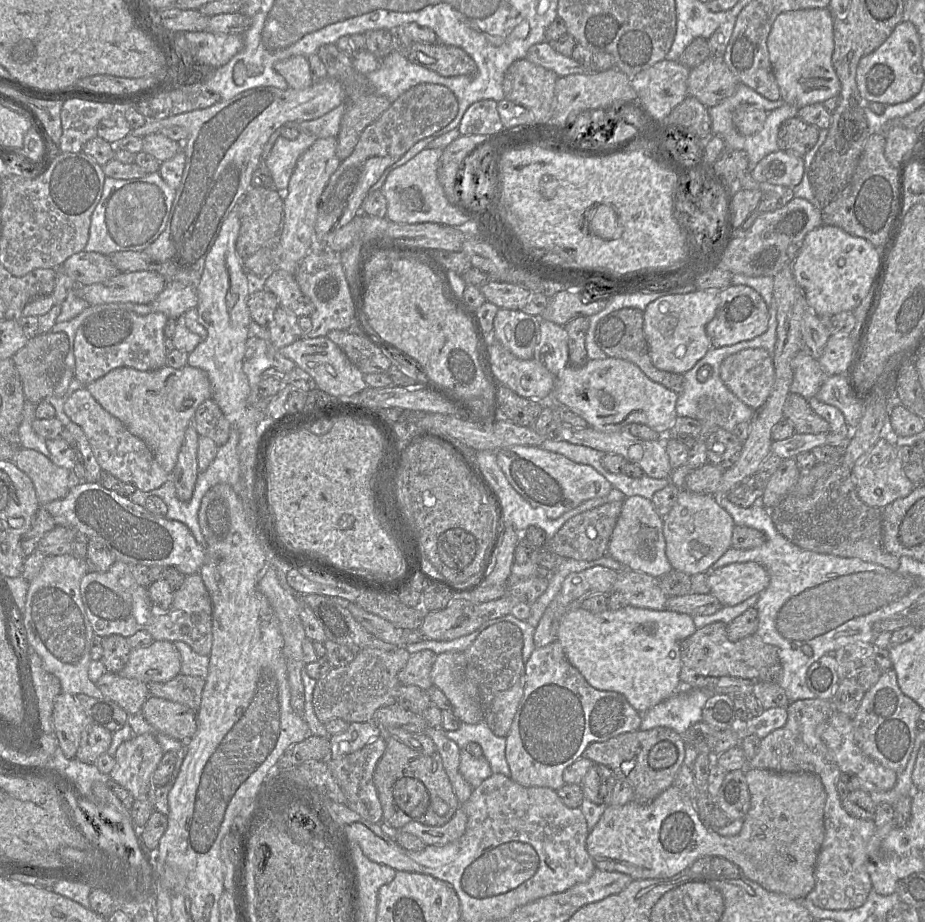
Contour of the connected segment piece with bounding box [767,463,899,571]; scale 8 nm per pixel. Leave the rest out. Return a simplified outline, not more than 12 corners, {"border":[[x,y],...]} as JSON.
{"border":[[841,463],[767,509],[802,549],[893,571],[882,509]]}

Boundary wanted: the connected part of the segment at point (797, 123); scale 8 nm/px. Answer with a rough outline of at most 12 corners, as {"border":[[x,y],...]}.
{"border":[[795,116],[778,130],[780,150],[804,156],[820,129]]}

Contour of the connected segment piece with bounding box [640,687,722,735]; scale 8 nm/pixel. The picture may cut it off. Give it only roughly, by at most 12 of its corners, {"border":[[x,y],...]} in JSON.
{"border":[[681,687],[642,714],[640,730],[667,727],[679,735],[702,721],[715,694]]}

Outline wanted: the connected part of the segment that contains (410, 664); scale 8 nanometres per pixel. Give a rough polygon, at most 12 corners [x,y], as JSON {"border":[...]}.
{"border":[[421,650],[410,654],[398,673],[400,684],[427,691],[437,654]]}

